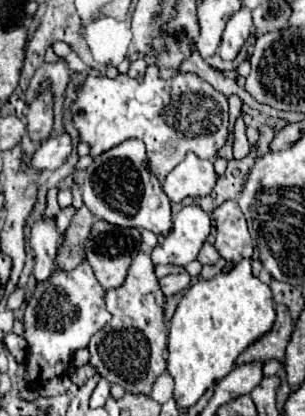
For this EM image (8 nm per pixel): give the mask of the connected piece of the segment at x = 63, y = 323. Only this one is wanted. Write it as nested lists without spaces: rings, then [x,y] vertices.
[[[81,262],[69,272],[55,270],[47,282],[39,282],[35,286],[35,292],[29,296],[23,314],[23,338],[29,350],[23,362],[25,384],[37,388],[41,382],[67,374],[73,354],[81,348],[87,348],[91,336],[111,320],[103,296],[105,290],[99,286],[87,262]]]

